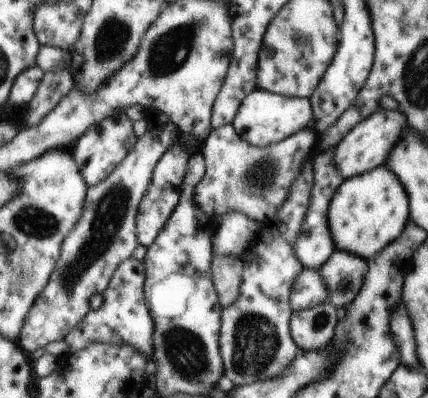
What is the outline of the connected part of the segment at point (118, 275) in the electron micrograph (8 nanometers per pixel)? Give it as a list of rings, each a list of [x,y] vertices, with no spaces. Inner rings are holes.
[[[134,257],[128,258],[123,264],[120,264],[108,284],[108,288],[102,294],[102,306],[98,310],[91,310],[91,313],[75,328],[66,338],[65,344],[71,352],[76,353],[81,349],[87,348],[92,343],[130,344],[132,350],[136,348],[146,356],[147,362],[156,362],[154,358],[154,342],[152,338],[155,335],[154,320],[150,308],[144,295],[144,286],[146,284],[146,270],[143,260],[137,260]]]

